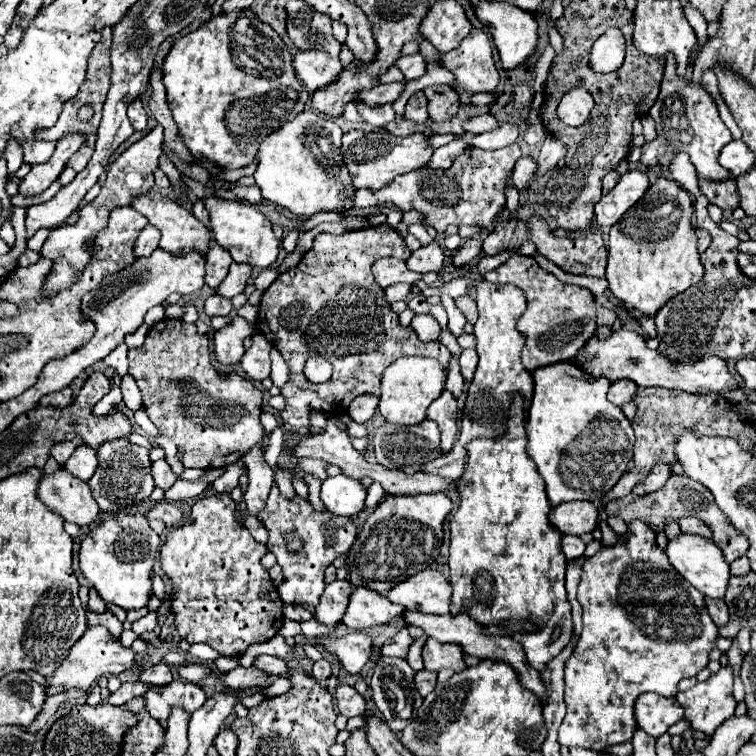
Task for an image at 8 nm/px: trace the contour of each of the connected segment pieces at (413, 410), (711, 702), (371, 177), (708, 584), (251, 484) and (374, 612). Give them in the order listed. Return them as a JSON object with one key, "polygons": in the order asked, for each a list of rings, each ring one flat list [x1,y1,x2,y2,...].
{"polygons":[[[400,357,396,359,382,377,382,395,378,411,388,423,416,425,426,419,428,405,442,395,446,387,446,373,436,359,428,357]],[[726,665,706,681,696,683,692,689,676,693,676,701,686,709,690,729,712,737,716,727,734,715,736,699,732,695,732,679,732,667]],[[384,129,372,131,372,133,350,131,350,133,344,133,344,137,342,137,344,165,352,173,354,185,358,189,380,189,380,187,388,185,388,181,392,181,394,177,428,165,432,153,434,153,428,139,430,137,428,135,424,137,424,133,412,133,408,137,392,137]],[[680,531,676,537,668,537,668,545,666,545,664,551,666,551,672,567,688,583,692,583,702,595,712,597,712,599,724,597,726,587,728,587,728,579,730,579,730,565,724,561,722,551,716,547,716,543,712,539]],[[262,443,254,445,248,451,248,455,244,455,242,459,244,459,246,471,248,471,248,489,244,493,244,499,246,499,248,513,256,515,264,507,264,501,270,493,270,487,274,483,274,471,264,461,264,445]],[[356,587,350,595,350,603,342,617,342,625,346,625,352,631,364,631,374,625,388,625,396,621,402,611,404,607,390,603,388,597,366,587]]]}

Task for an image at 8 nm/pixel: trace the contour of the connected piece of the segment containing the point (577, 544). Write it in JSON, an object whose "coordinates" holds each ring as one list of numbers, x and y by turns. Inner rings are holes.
{"coordinates":[[562,535,562,545,560,545,562,553,566,555,566,559,578,559,584,555,584,541,580,537,574,537,574,535]]}

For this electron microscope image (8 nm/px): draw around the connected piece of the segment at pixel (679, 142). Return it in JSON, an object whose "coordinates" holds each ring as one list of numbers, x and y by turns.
{"coordinates":[[672,53,666,55,666,69,664,69,660,95,650,109,650,117,656,123,658,135,652,143,642,147,642,157,640,157,642,165,658,165,658,159,662,157,664,151,676,149,676,151,684,151,690,155,690,163,696,167,696,171,702,177,718,179,718,181,720,179,734,179,716,161,720,149,728,141,732,141,730,129,720,119,718,107,716,107,712,95,700,83,694,83,692,79,684,79,684,77,676,75,676,59]]}

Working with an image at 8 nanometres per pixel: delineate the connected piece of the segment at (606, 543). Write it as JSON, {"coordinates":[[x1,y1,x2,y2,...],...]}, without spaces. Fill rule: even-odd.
{"coordinates":[[600,521,600,531,602,531,602,547,614,547,618,543,618,535,608,527,606,521]]}

